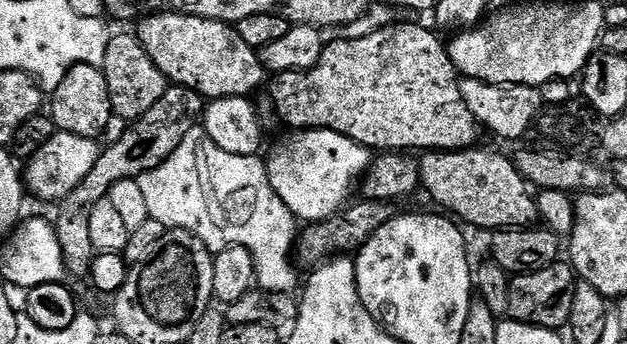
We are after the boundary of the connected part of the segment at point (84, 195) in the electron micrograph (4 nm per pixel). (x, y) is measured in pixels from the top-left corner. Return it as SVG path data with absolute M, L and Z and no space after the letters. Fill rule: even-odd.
M169 86L151 110L129 124L121 139L99 152L96 167L92 167L92 171L84 175L80 187L76 187L76 191L57 202L58 214L52 217L52 224L56 231L56 239L62 248L62 262L66 265L66 273L69 276L89 278L90 268L96 256L92 243L92 207L107 200L116 183L135 180L167 161L184 136L197 128L205 113L205 106L205 98L194 89Z

